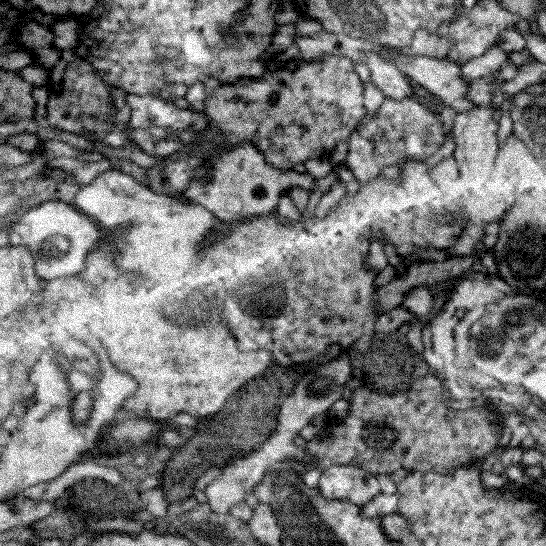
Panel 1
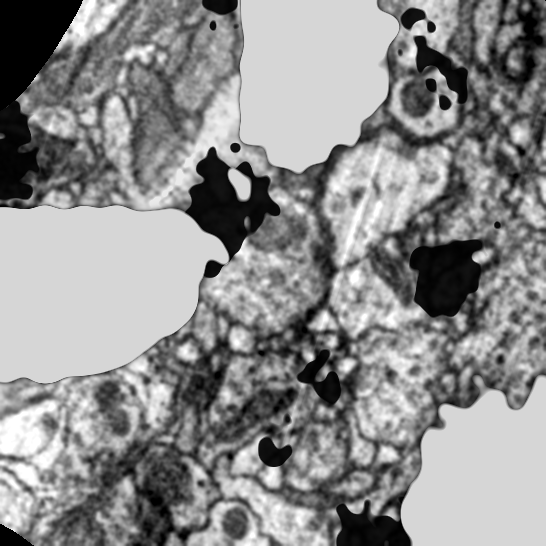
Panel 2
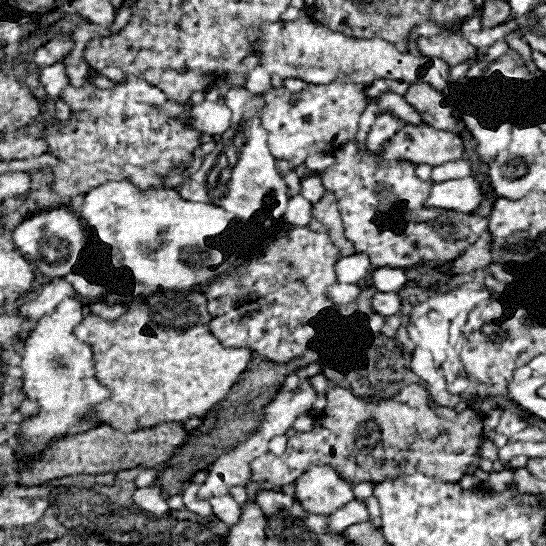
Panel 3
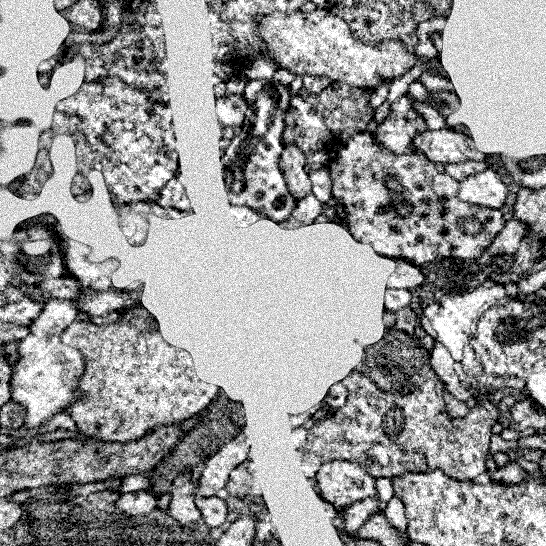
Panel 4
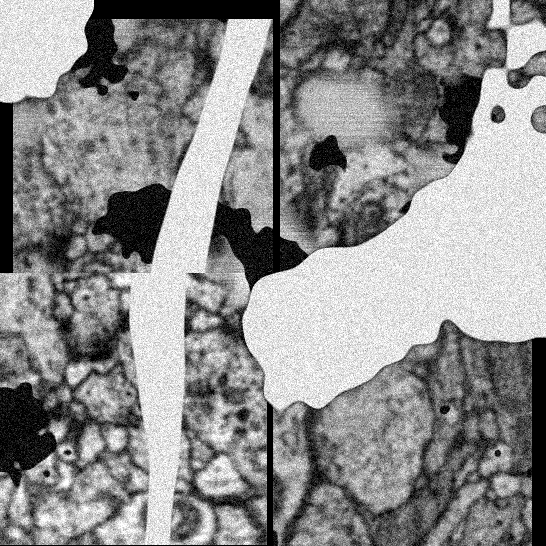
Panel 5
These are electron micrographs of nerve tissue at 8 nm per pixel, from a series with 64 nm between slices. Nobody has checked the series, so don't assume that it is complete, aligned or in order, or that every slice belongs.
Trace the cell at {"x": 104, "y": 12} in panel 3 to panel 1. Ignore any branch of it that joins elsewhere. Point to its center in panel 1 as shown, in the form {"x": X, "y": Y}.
{"x": 76, "y": 2}

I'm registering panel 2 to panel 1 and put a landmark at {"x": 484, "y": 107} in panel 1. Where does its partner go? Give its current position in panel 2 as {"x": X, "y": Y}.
{"x": 303, "y": 542}

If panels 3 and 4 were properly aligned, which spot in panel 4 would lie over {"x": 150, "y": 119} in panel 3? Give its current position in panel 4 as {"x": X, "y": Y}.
{"x": 132, "y": 125}

